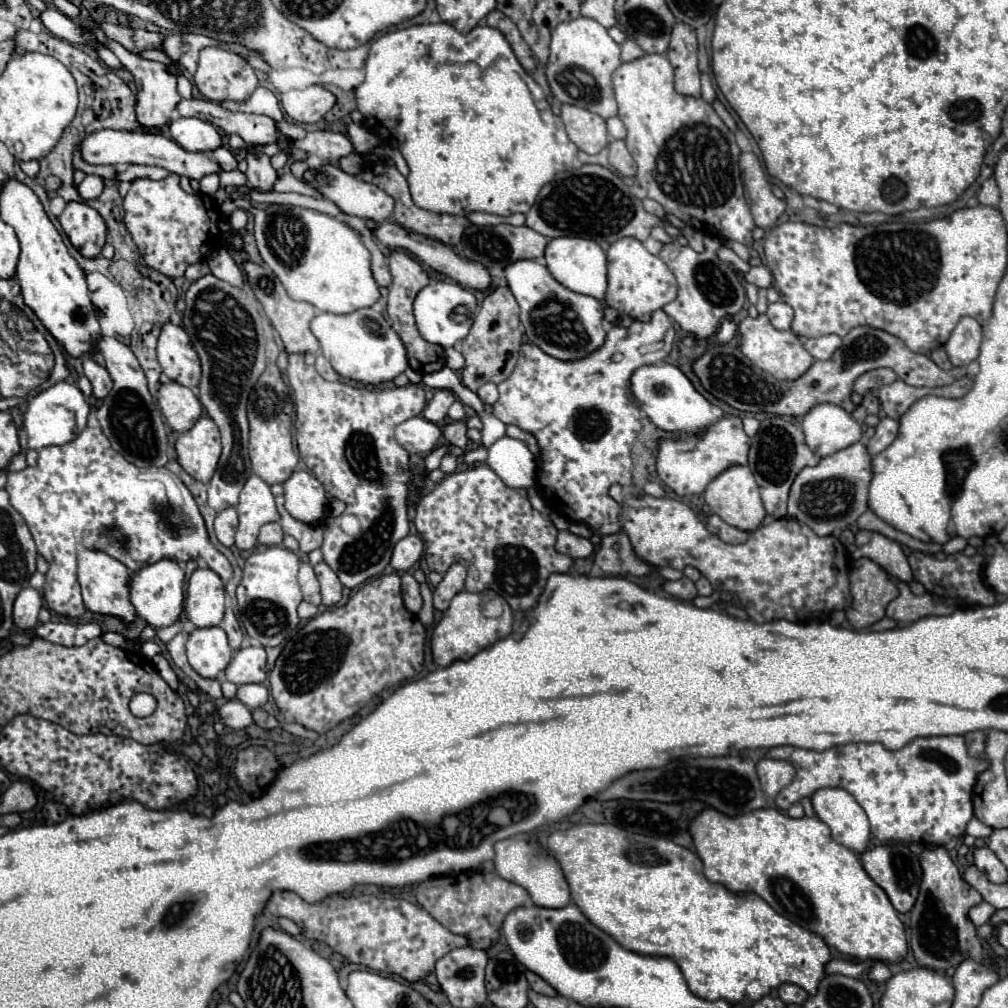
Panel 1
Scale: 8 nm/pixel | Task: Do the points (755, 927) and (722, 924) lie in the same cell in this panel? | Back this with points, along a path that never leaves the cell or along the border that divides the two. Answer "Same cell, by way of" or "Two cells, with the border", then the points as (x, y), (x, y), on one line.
Same cell, by way of (739, 925)

